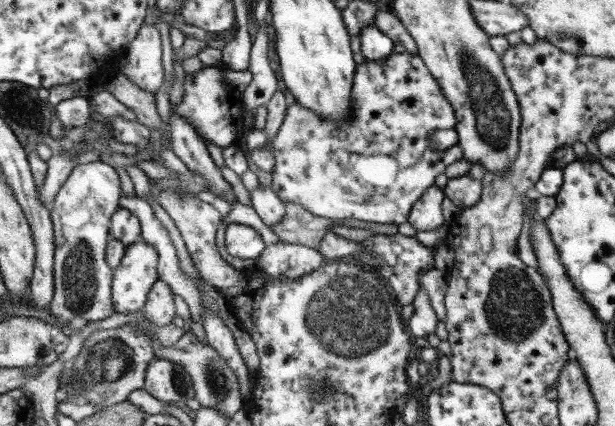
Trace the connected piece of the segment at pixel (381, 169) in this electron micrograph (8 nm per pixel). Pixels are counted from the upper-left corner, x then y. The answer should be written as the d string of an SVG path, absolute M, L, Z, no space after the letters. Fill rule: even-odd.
M406 51L394 52L384 61L360 63L352 98L355 107L348 123L326 121L316 111L291 100L279 134L269 144L275 156L273 187L284 203L300 203L312 213L333 220L356 218L370 223L407 223L415 203L435 185L438 175L446 173L448 167L464 158L460 144L444 151L430 149L430 134L434 130L456 129L455 107L420 54Z

